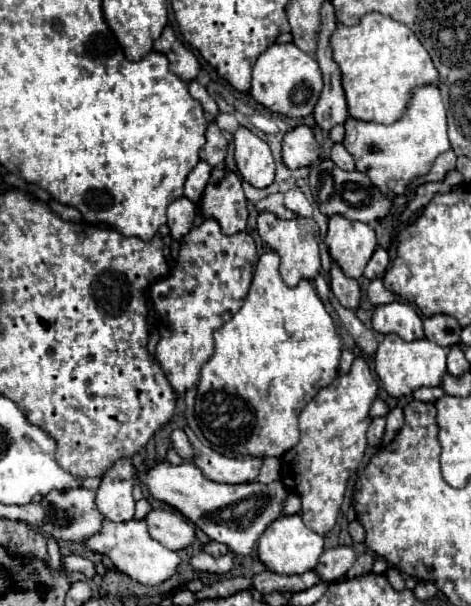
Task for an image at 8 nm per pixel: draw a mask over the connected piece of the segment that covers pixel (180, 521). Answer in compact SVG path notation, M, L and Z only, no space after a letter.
M153 509L145 519L151 537L171 551L181 551L197 541L193 525L179 511Z

